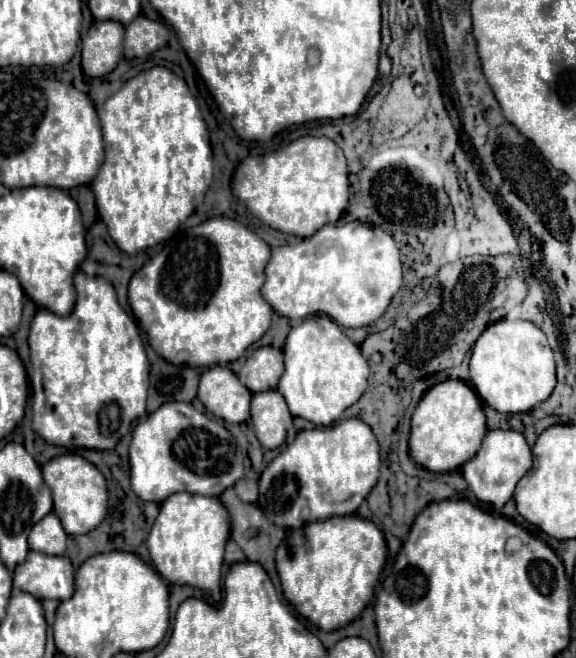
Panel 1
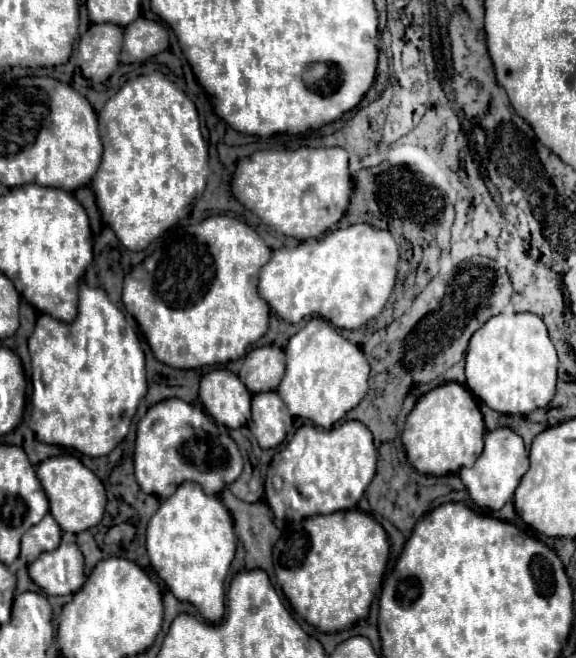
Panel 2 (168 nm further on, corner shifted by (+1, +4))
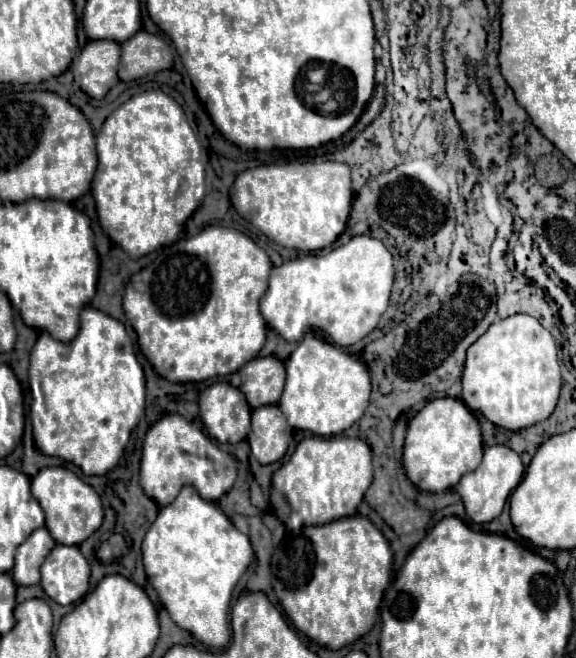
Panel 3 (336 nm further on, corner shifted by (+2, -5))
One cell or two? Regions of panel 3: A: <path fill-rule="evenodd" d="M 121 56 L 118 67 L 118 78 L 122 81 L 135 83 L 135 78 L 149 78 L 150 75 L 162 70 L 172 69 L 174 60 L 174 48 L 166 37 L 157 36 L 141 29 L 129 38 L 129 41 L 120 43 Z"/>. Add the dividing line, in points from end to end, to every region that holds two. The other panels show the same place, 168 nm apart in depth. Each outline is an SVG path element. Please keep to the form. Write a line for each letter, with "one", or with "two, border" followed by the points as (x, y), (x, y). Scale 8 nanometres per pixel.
A: one

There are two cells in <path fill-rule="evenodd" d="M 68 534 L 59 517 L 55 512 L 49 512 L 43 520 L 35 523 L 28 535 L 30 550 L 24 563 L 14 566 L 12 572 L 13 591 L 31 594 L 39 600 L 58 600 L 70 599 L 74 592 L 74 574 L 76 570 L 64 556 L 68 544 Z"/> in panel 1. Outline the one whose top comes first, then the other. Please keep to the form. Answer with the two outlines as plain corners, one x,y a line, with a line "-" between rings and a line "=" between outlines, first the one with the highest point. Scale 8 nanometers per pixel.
49,512
43,520
35,523
28,535
30,550
51,556
64,556
68,534
55,512
=
29,550
24,563
14,566
12,588
39,600
64,601
73,595
75,572
67,556

